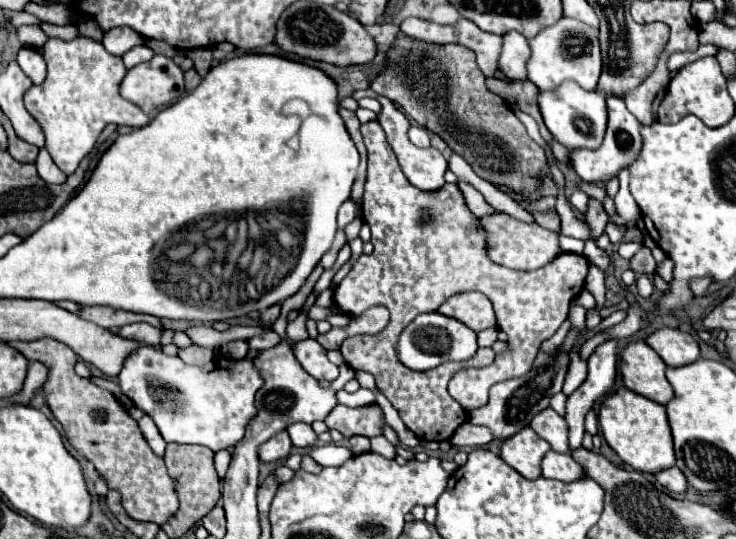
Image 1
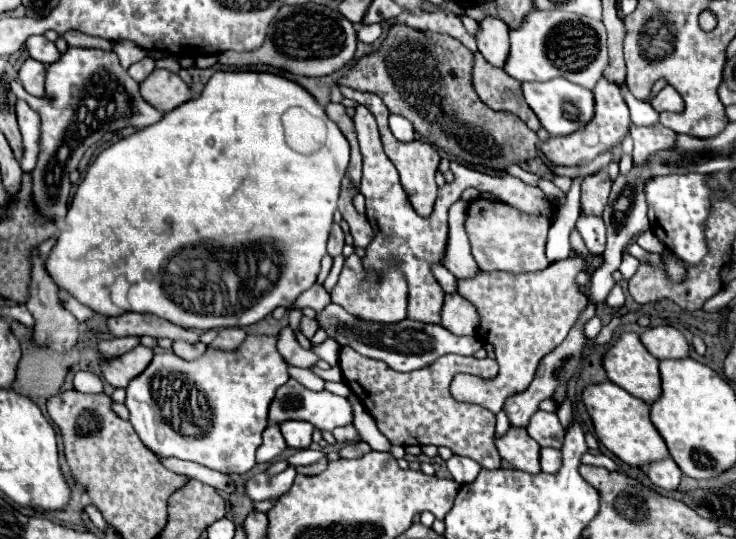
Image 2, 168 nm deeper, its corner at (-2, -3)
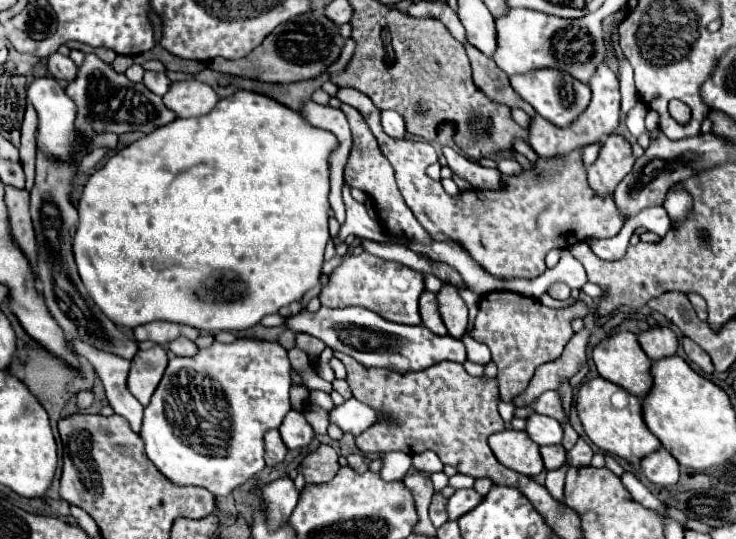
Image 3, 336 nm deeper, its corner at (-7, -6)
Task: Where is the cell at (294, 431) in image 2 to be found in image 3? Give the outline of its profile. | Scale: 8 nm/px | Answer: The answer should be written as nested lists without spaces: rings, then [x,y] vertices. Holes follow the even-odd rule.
[[[289,411],[279,427],[279,433],[287,445],[287,449],[299,449],[299,447],[307,447],[311,443],[311,439],[315,437],[313,427],[307,423],[307,419],[297,413],[297,411]]]

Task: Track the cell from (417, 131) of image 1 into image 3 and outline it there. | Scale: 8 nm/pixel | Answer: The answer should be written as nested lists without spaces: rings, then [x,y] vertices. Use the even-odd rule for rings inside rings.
[[[381,111],[381,127],[389,137],[405,137],[405,123],[397,111]]]

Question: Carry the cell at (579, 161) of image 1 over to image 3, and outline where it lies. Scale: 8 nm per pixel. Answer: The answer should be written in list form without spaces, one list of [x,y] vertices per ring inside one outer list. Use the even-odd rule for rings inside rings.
[[[599,63],[597,71],[589,79],[589,87],[591,87],[591,103],[573,123],[569,123],[569,127],[557,127],[553,123],[549,123],[547,119],[541,119],[541,115],[531,117],[529,141],[527,143],[537,155],[541,155],[541,157],[565,155],[573,149],[579,149],[579,147],[585,147],[589,143],[601,141],[601,139],[605,139],[605,135],[609,135],[611,131],[617,129],[619,111],[621,111],[621,105],[619,105],[621,95],[619,95],[619,81],[617,81],[615,73],[605,63]]]

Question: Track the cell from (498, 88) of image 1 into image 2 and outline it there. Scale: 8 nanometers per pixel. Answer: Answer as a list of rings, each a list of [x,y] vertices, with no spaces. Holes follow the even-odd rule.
[[[476,52],[474,56],[474,90],[478,92],[480,100],[494,110],[506,110],[520,116],[530,130],[538,132],[542,126],[520,92],[522,82],[508,76],[502,68],[488,64],[484,56],[480,56],[480,52]]]

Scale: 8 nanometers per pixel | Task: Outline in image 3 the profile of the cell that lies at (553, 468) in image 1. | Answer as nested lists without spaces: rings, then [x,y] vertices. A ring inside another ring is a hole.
[[[545,445],[539,451],[541,451],[541,457],[543,457],[543,463],[545,463],[547,471],[559,469],[563,465],[563,461],[565,461],[563,445]]]

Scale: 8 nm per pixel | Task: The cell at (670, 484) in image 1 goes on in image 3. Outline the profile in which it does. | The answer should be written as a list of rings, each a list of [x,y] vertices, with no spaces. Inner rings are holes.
[[[663,447],[641,459],[643,475],[661,487],[671,487],[679,479],[679,463]]]

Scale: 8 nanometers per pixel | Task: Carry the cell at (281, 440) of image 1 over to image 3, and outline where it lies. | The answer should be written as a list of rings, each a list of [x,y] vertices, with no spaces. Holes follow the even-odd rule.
[[[277,429],[267,431],[265,433],[265,463],[269,467],[273,467],[273,465],[281,463],[285,459],[285,455],[287,455],[287,447],[285,447],[279,431]]]

